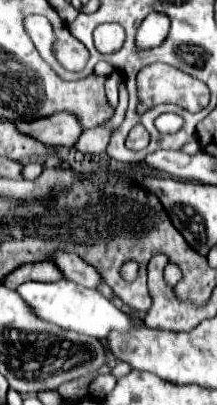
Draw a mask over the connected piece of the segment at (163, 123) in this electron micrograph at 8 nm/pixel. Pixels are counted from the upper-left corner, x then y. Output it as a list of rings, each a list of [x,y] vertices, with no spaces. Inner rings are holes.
[[[162,114],[160,120],[156,122],[156,126],[160,128],[160,132],[168,134],[168,132],[176,132],[182,128],[182,118],[178,118],[178,114]]]

